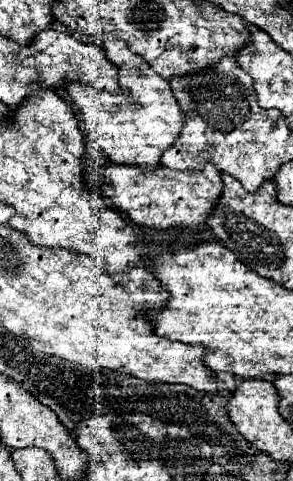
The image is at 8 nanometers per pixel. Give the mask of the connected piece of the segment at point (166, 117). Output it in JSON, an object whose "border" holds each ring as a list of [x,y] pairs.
{"border":[[[141,63],[129,69],[119,69],[119,93],[113,95],[117,103],[99,103],[103,101],[101,93],[79,81],[67,81],[65,91],[71,101],[81,109],[85,129],[91,139],[99,143],[103,153],[117,163],[135,163],[143,169],[153,169],[159,165],[161,153],[173,145],[179,137],[183,125],[183,113],[169,89],[169,81],[153,73],[147,65]]]}

